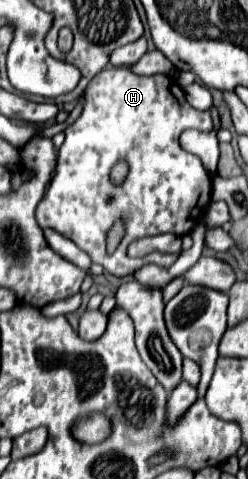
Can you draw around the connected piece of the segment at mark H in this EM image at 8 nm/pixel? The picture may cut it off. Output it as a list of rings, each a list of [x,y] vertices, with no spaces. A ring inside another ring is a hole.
[[[114,66],[104,68],[86,88],[86,102],[84,102],[84,110],[80,118],[64,128],[66,140],[58,150],[56,174],[36,210],[40,228],[54,228],[60,234],[68,236],[78,248],[90,254],[92,262],[102,264],[114,276],[128,276],[144,264],[156,264],[160,268],[170,268],[176,260],[176,256],[172,254],[152,252],[142,258],[130,258],[126,254],[126,248],[130,242],[144,238],[144,236],[156,236],[164,232],[186,236],[202,220],[204,210],[210,202],[210,180],[212,178],[204,170],[202,160],[182,150],[178,142],[180,134],[188,128],[210,132],[212,120],[208,112],[200,112],[188,104],[184,90],[168,74],[140,76],[140,74],[134,74],[130,68],[114,68]],[[120,160],[128,164],[128,176],[124,178],[122,184],[112,184],[110,172]],[[106,196],[112,196],[112,202],[106,202]],[[116,222],[122,222],[126,232],[116,252],[106,256],[106,238],[108,238],[110,228]]]

